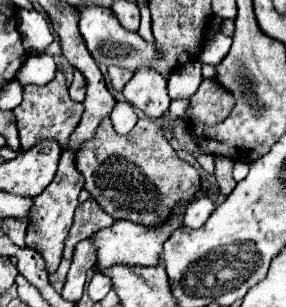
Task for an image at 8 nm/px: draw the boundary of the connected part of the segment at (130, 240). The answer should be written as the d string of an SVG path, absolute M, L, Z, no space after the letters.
M180 204L174 210L174 216L170 218L170 224L162 224L162 228L142 228L140 224L128 222L128 220L118 220L108 228L102 228L100 232L94 232L88 240L96 246L96 270L106 270L112 268L116 264L124 264L124 266L154 266L160 260L160 252L162 252L162 244L168 240L170 232L176 230L178 226L182 226L182 212L184 212L186 204Z

